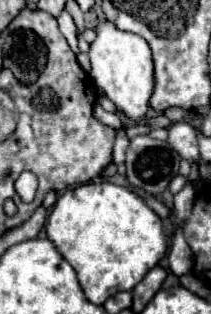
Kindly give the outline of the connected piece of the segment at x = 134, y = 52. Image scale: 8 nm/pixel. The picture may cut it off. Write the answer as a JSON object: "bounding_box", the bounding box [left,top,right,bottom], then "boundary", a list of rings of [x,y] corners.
{"bounding_box":[88,22,154,120],"boundary":[[[98,22],[96,26],[96,40],[90,44],[88,50],[92,70],[90,78],[98,88],[106,92],[106,96],[124,112],[130,120],[144,118],[148,110],[148,100],[154,90],[154,62],[152,52],[146,40],[132,32],[122,32],[114,22]]]}

